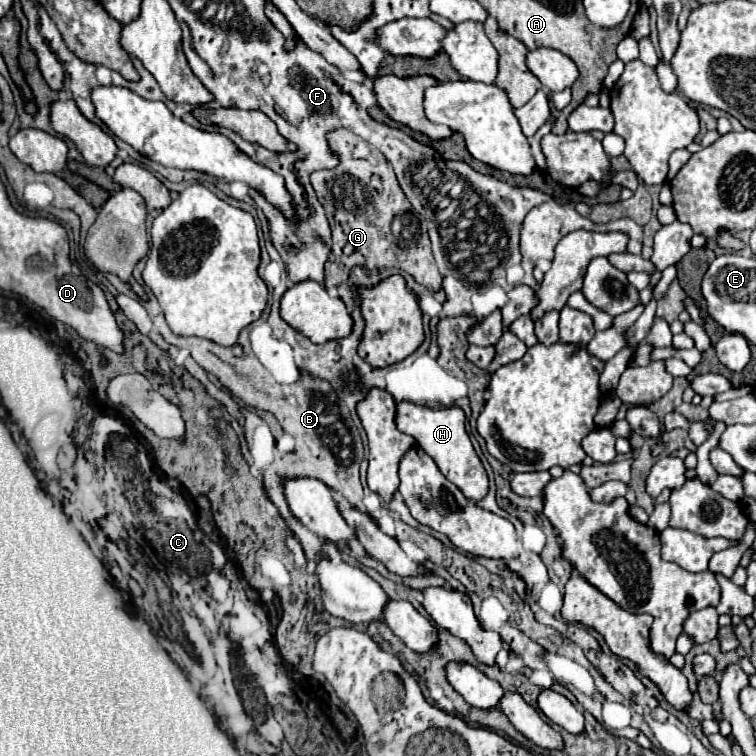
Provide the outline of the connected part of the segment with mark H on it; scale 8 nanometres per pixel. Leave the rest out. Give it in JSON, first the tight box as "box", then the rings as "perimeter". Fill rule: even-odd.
{"box":[396,401,488,503],"perimeter":[[[406,401],[398,403],[398,417],[396,417],[398,429],[402,433],[414,437],[416,443],[434,459],[434,463],[444,473],[444,477],[448,481],[452,481],[470,501],[476,503],[488,493],[488,475],[472,447],[464,421],[466,421],[466,417],[460,407],[448,407],[448,409],[434,411],[430,407],[422,407],[422,405],[406,403]]]}

